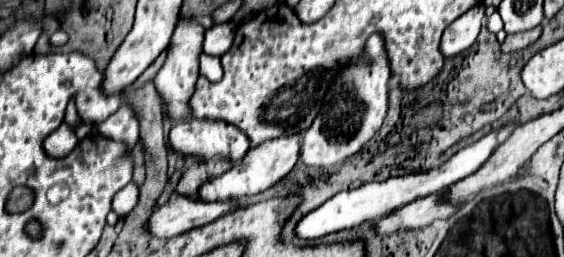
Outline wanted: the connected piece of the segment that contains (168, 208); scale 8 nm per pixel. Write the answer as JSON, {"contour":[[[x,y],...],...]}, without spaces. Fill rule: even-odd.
{"contour":[[[173,192],[171,200],[149,216],[143,230],[155,238],[169,240],[183,232],[189,232],[193,228],[213,222],[215,218],[227,214],[231,206],[233,206],[231,202],[229,204],[209,204],[209,202],[193,200],[193,198],[181,198],[179,194]]]}

